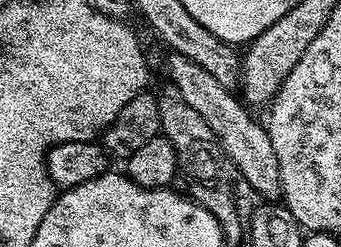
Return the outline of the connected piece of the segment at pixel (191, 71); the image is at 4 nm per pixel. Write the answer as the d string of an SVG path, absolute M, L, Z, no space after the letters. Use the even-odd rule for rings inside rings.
M175 52L167 56L171 85L176 87L186 104L190 104L190 108L194 108L194 112L198 112L198 116L202 116L206 124L210 124L210 132L214 132L214 136L220 141L220 147L236 165L238 172L246 176L246 184L250 184L252 191L259 197L260 194L264 197L261 199L279 199L281 192L278 156L274 156L274 144L270 144L267 125L263 121L255 122L249 107L237 95L236 99L229 87L218 84L218 80L214 80L214 76L206 72L206 68Z

